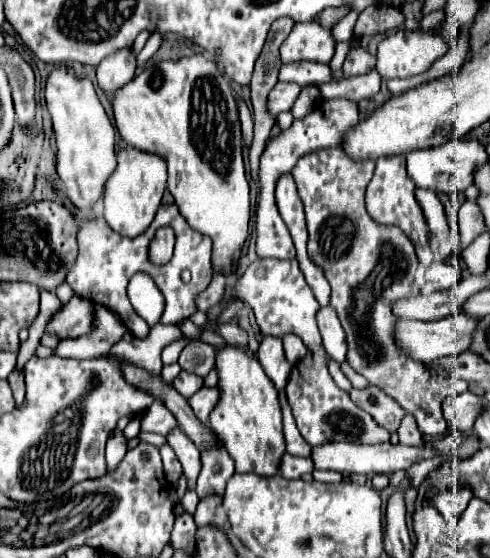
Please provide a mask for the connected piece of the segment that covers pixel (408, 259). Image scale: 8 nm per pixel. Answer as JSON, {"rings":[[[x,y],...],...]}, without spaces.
{"rings":[[[334,147],[334,149],[320,149],[316,153],[304,155],[298,165],[292,169],[298,195],[304,203],[306,209],[306,221],[308,221],[308,255],[310,259],[324,271],[330,287],[332,287],[332,297],[330,297],[330,307],[336,311],[342,329],[346,333],[348,341],[348,353],[346,359],[352,365],[352,369],[368,379],[372,385],[380,385],[390,397],[394,397],[406,413],[412,413],[418,421],[418,429],[422,435],[444,435],[448,431],[448,423],[444,421],[442,413],[442,401],[448,395],[468,391],[466,381],[456,381],[456,377],[440,377],[430,373],[428,365],[422,361],[412,361],[412,357],[404,357],[400,353],[400,347],[392,343],[392,329],[396,327],[396,319],[392,317],[392,305],[398,299],[404,297],[414,297],[414,273],[418,267],[418,257],[414,253],[414,245],[408,241],[408,237],[402,233],[398,227],[388,227],[380,225],[370,219],[364,207],[364,191],[368,181],[374,175],[374,161],[354,161],[350,159],[344,149]]]}

